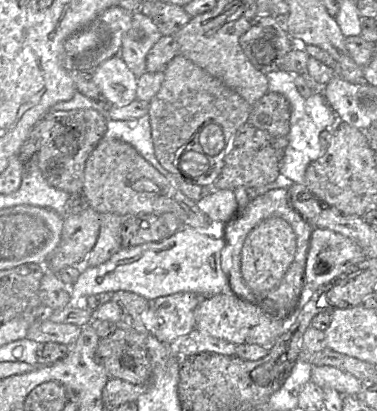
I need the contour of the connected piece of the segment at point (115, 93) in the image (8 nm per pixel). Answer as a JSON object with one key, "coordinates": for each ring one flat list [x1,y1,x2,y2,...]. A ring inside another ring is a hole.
{"coordinates":[[119,55,99,65,93,72,93,81,114,107,127,106,136,99,138,78]]}

